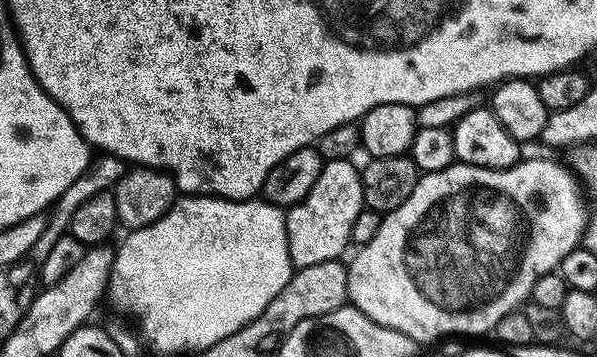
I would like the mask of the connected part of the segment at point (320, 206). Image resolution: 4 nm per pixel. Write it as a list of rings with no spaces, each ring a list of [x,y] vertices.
[[[351,160],[325,161],[322,167],[322,175],[310,187],[310,195],[302,199],[296,205],[291,206],[286,213],[286,235],[288,236],[288,250],[290,259],[296,269],[302,267],[314,267],[314,263],[326,263],[343,258],[344,248],[349,248],[354,231],[354,219],[366,208],[362,195],[361,170],[352,166]]]

